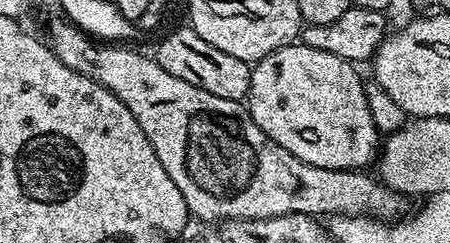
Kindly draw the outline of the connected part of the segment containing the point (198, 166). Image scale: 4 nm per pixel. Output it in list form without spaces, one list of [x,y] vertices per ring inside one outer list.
[[[58,17],[49,22],[49,49],[55,56],[59,56],[59,60],[63,60],[63,64],[67,64],[67,68],[107,87],[130,110],[143,128],[147,140],[155,148],[159,164],[167,168],[167,176],[171,176],[171,180],[175,180],[175,188],[183,192],[183,200],[187,200],[187,208],[194,219],[202,218],[205,222],[217,224],[230,218],[274,218],[284,214],[351,214],[393,220],[406,213],[406,195],[397,193],[376,177],[371,178],[365,174],[367,172],[315,168],[315,164],[307,164],[299,160],[299,156],[291,156],[287,148],[275,144],[275,140],[271,140],[271,136],[267,136],[267,132],[263,132],[263,128],[255,124],[244,101],[236,102],[223,100],[223,96],[211,96],[211,92],[203,92],[203,88],[195,88],[195,84],[187,84],[187,80],[171,76],[171,72],[158,64],[156,57],[149,55],[148,58],[137,50],[124,50],[126,47],[121,44],[98,44],[80,27],[64,17]]]

